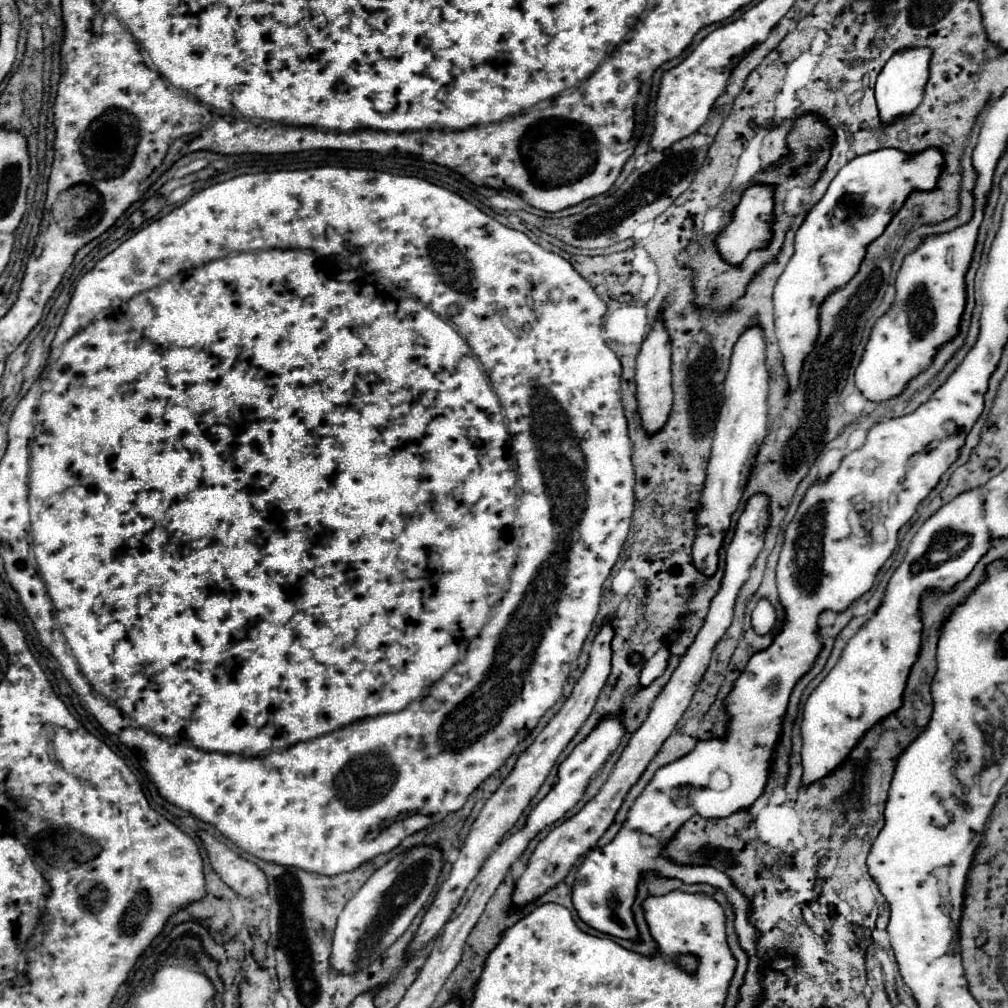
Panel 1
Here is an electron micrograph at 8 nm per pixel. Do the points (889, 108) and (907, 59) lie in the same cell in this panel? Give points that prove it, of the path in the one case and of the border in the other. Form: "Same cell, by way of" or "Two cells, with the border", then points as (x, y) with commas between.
Same cell, by way of (895, 84)

